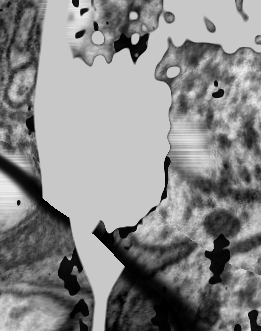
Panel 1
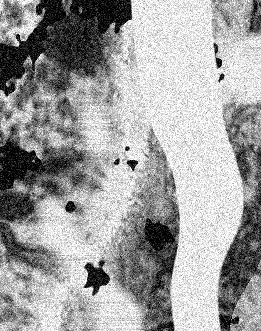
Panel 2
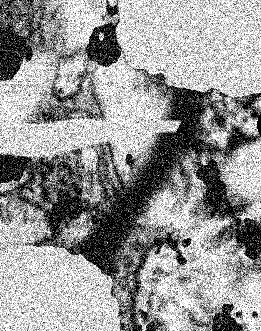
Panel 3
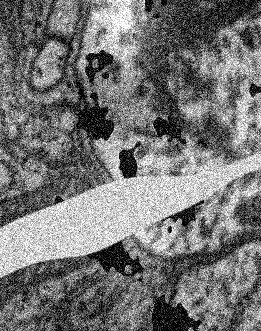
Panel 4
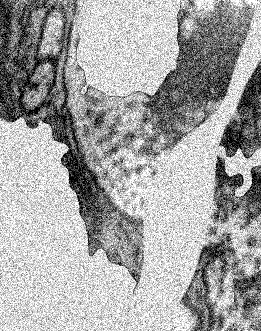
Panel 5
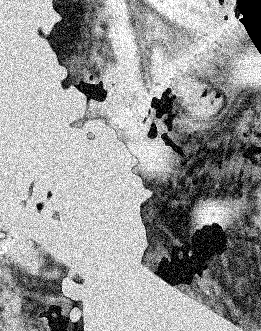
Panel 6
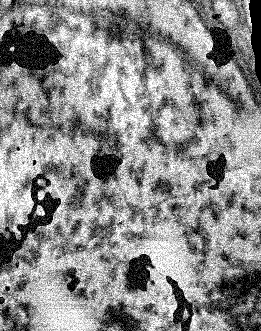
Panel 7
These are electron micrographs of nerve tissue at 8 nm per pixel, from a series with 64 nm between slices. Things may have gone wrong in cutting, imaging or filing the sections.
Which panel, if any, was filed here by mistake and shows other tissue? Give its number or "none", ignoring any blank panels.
7

